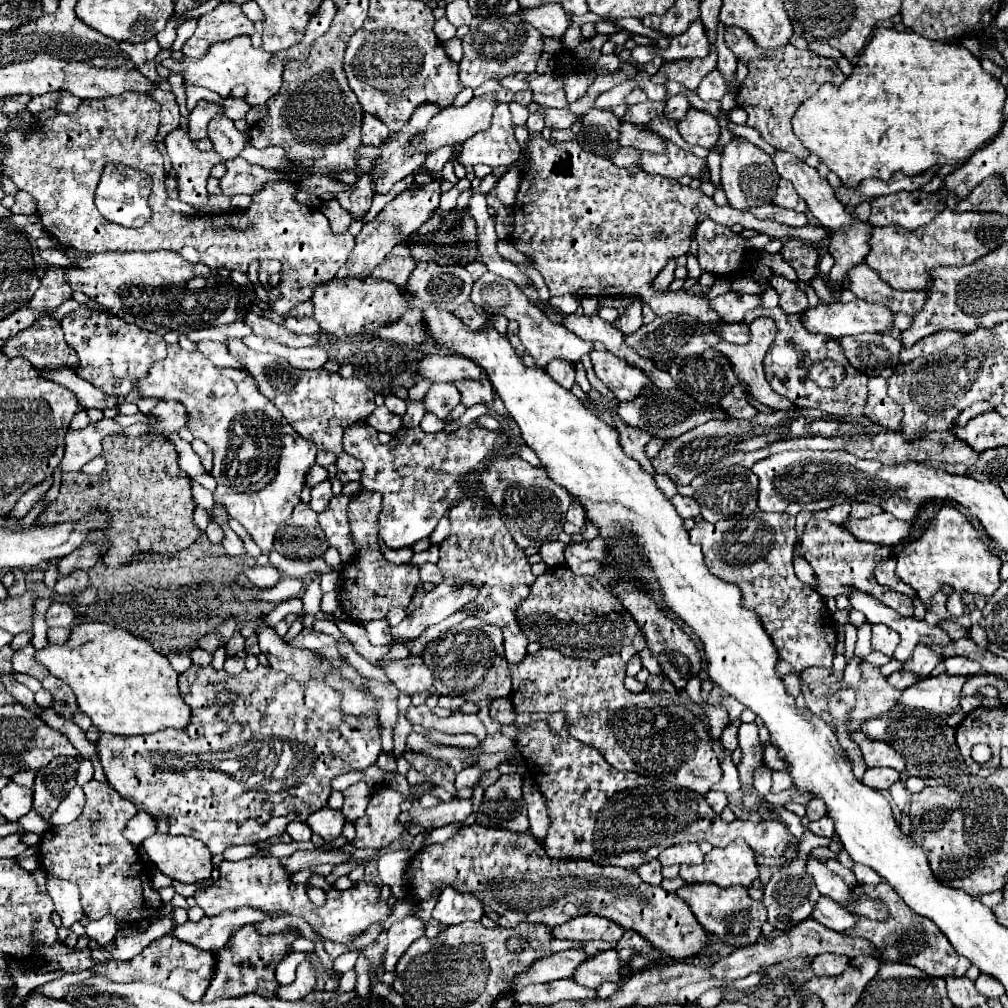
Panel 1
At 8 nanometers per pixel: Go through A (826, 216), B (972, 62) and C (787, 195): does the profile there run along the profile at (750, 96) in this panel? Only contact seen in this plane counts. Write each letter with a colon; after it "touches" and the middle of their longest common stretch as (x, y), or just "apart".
A: touches (791, 153)
B: touches (801, 104)
C: apart

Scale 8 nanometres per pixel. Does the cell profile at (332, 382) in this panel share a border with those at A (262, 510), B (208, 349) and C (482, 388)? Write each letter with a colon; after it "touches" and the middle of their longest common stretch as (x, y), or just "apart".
A: touches (281, 412)
B: touches (232, 355)
C: apart

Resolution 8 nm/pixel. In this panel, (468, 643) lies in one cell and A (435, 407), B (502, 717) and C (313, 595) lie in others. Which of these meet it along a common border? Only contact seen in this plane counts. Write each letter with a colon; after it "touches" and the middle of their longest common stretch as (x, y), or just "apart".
A: apart
B: touches (499, 698)
C: apart

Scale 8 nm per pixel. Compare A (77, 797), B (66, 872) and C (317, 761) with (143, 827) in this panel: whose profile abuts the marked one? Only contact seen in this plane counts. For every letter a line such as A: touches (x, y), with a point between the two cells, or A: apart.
A: apart
B: touches (125, 836)
C: touches (146, 812)

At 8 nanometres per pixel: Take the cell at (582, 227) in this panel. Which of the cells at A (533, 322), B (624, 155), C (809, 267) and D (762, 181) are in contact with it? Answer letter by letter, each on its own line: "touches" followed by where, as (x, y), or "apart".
A: apart
B: touches (622, 166)
C: touches (801, 239)
D: touches (739, 209)

